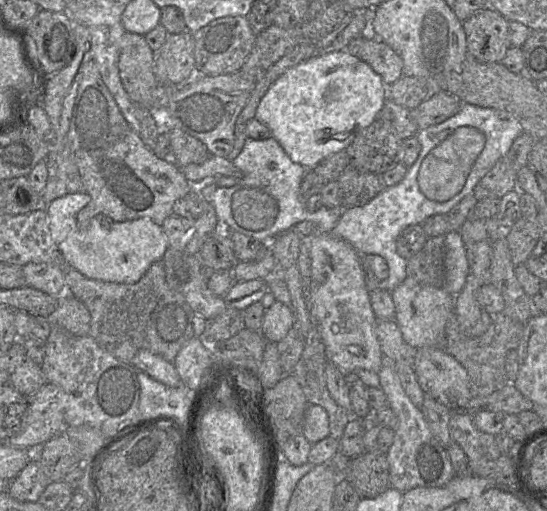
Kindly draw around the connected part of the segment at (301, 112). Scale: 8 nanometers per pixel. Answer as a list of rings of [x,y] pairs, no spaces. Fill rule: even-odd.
[[[347,50],[318,54],[288,69],[261,98],[255,117],[268,127],[290,159],[306,169],[344,151],[355,136],[377,117],[387,100],[387,86],[369,64]]]

